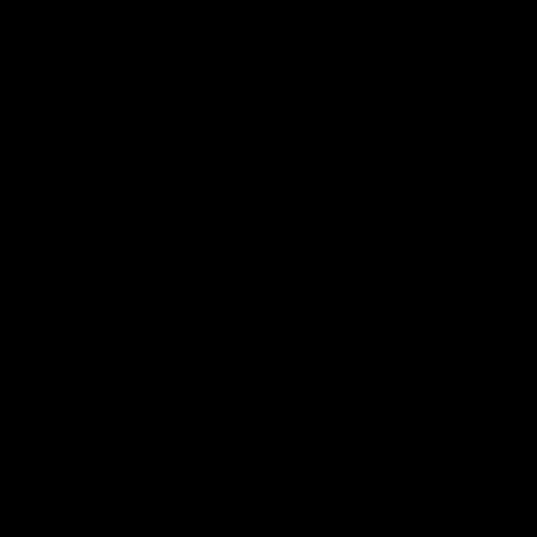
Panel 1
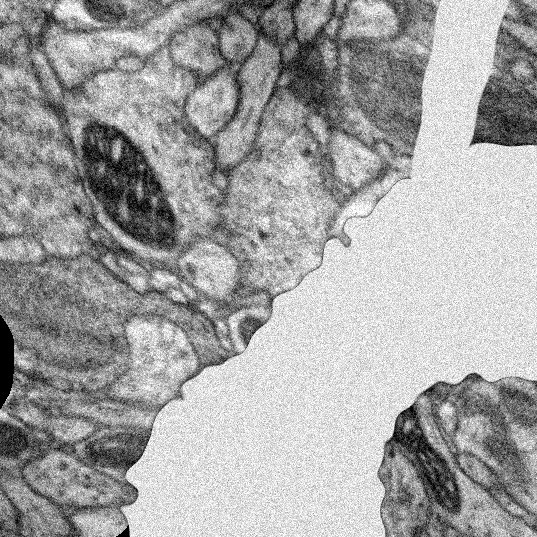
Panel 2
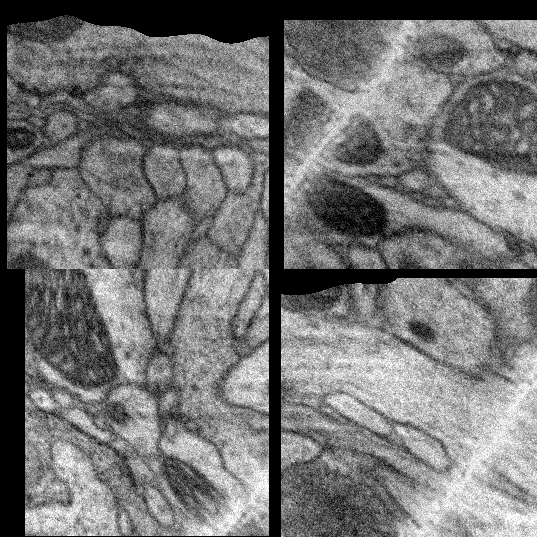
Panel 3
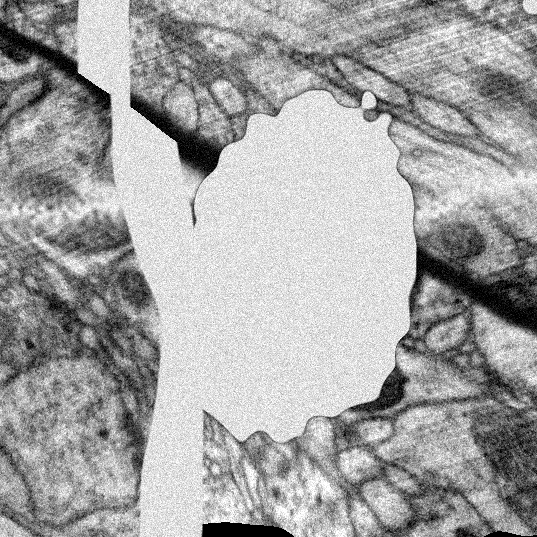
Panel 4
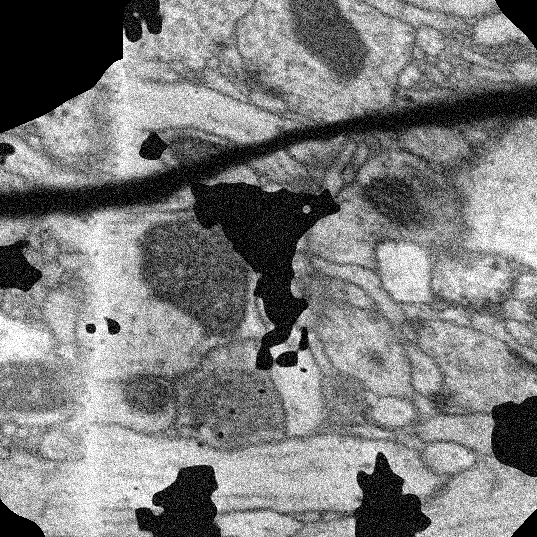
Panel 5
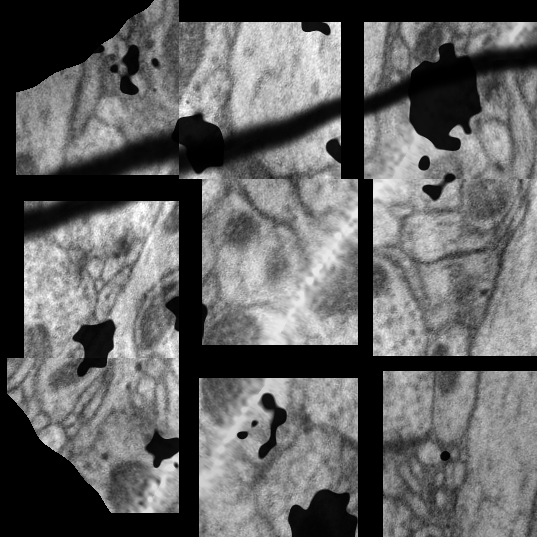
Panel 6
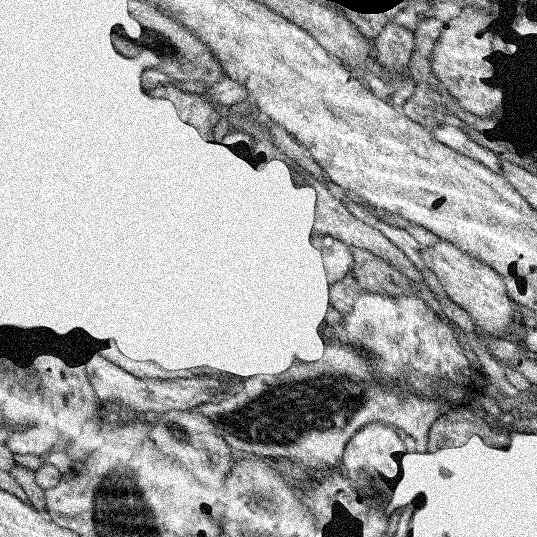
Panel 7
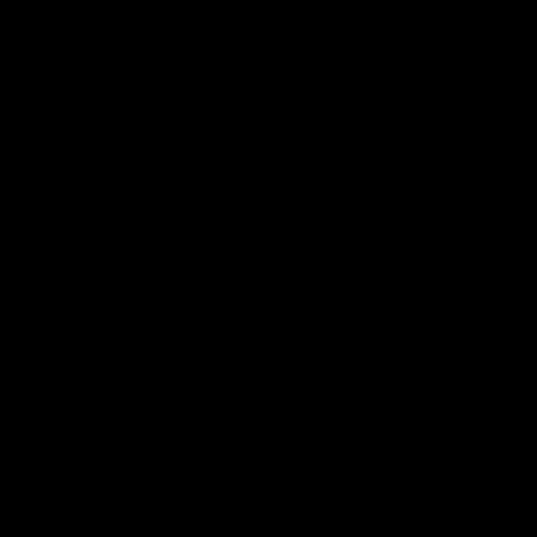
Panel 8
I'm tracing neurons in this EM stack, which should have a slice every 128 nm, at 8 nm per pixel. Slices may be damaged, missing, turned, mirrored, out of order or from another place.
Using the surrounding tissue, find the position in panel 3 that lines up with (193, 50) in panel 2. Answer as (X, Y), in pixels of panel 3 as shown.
(106, 166)

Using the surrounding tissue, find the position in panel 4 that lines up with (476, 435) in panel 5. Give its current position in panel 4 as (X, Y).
(173, 36)

